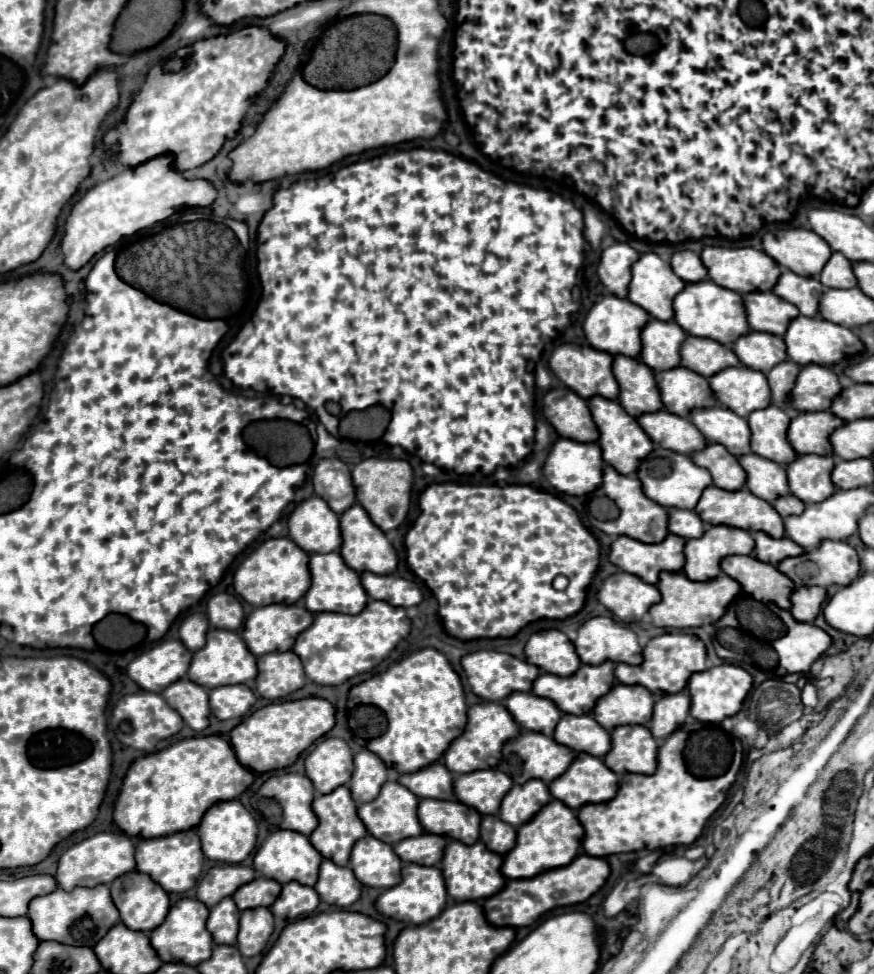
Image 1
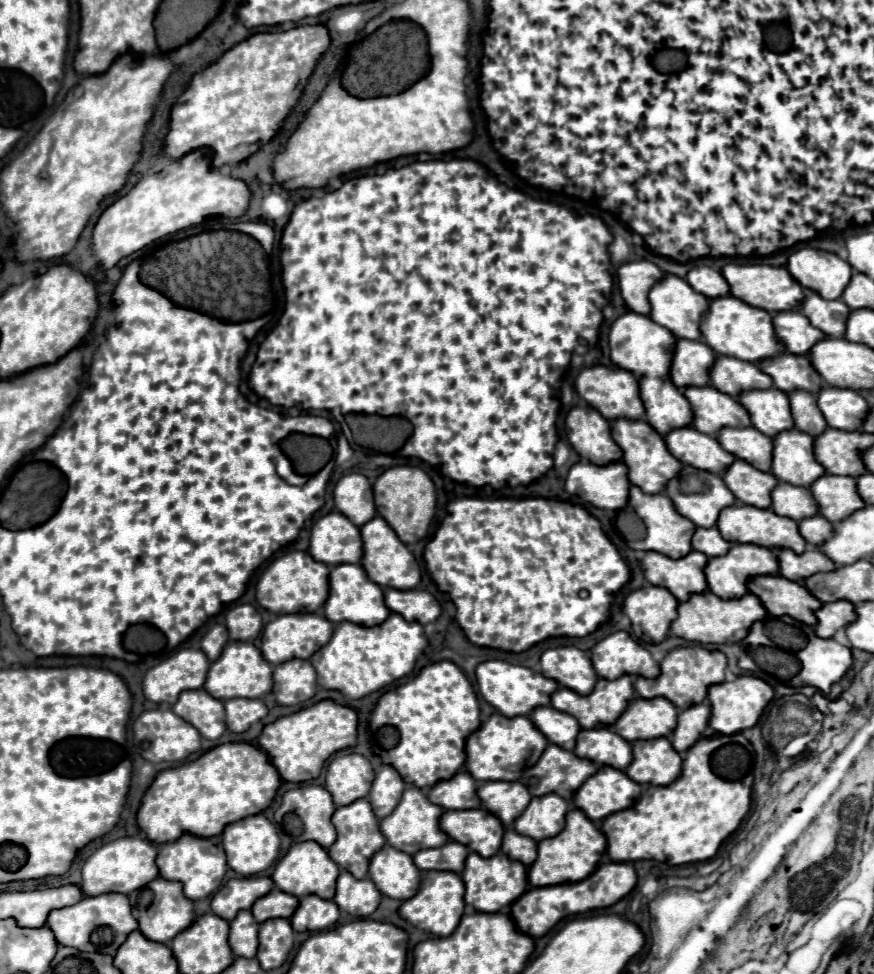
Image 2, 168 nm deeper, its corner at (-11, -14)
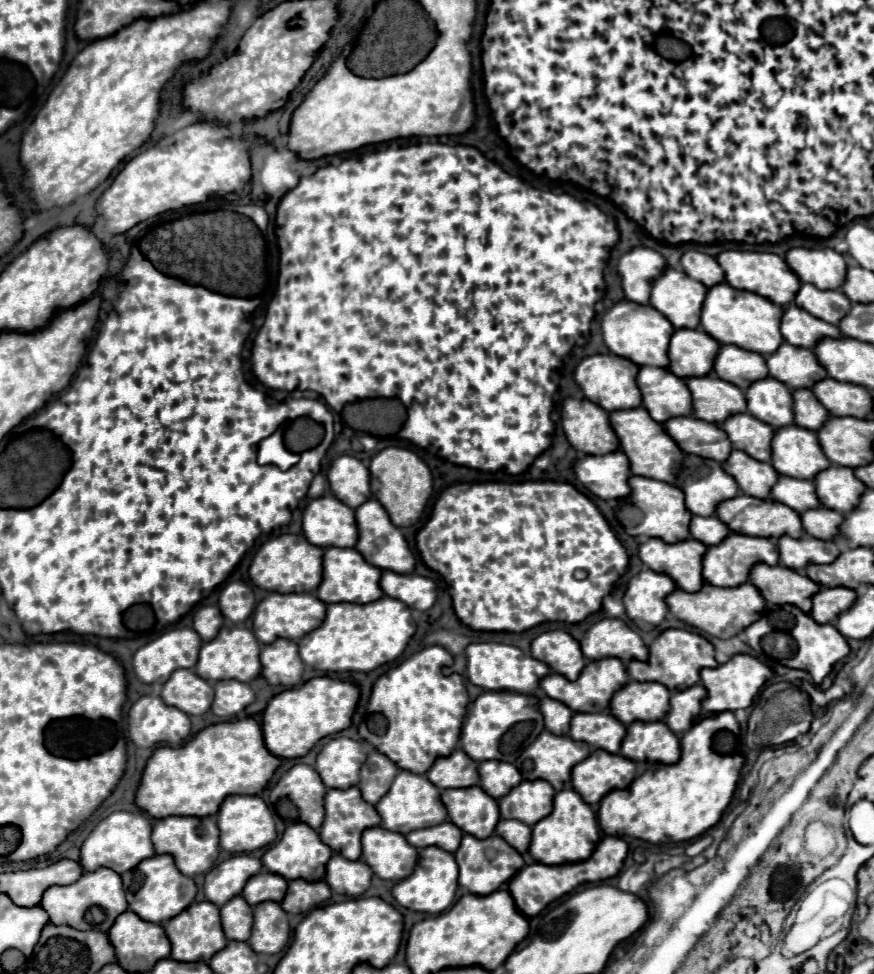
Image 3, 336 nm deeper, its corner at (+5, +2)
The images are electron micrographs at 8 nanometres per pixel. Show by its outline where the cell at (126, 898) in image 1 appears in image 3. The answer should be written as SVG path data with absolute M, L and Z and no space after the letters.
M156 854L148 860L142 860L134 870L124 872L122 880L124 880L124 890L126 890L130 910L136 912L140 918L148 922L156 922L156 924L168 922L172 916L188 908L188 904L194 902L196 892L198 892L196 882L190 876L184 876L176 868L174 858L168 854L162 854L162 856Z

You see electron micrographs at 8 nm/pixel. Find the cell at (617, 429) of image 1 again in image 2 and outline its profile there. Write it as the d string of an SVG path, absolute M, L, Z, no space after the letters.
M618 418L612 422L612 438L616 444L622 448L624 456L622 462L628 466L628 480L636 484L642 492L656 494L660 492L670 478L674 478L682 464L668 452L664 438L642 418L640 420L628 420L628 418Z

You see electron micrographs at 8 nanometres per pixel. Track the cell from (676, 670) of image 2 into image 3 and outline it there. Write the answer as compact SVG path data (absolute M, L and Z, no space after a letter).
M664 630L650 646L650 658L646 662L632 660L628 664L628 674L638 682L660 682L670 692L680 692L700 682L702 668L716 668L718 662L714 658L714 646L700 634L688 630Z

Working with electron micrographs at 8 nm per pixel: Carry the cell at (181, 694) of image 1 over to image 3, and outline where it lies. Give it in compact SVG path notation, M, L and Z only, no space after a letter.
M176 670L162 688L162 700L190 716L200 716L212 704L212 684L194 670Z

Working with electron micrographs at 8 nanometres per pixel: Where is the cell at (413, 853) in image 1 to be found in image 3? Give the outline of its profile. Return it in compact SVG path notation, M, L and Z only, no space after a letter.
M442 822L442 824L432 826L432 828L414 830L406 838L416 848L438 846L442 850L456 852L456 848L460 846L460 840L462 840L462 830L456 824L452 824L452 822Z

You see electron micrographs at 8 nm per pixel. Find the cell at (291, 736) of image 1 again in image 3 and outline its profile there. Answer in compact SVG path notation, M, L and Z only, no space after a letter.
M318 676L308 680L300 688L280 692L270 700L262 716L262 730L268 750L280 758L306 756L318 740L342 732L350 726L358 698L360 688L356 684L330 676Z

